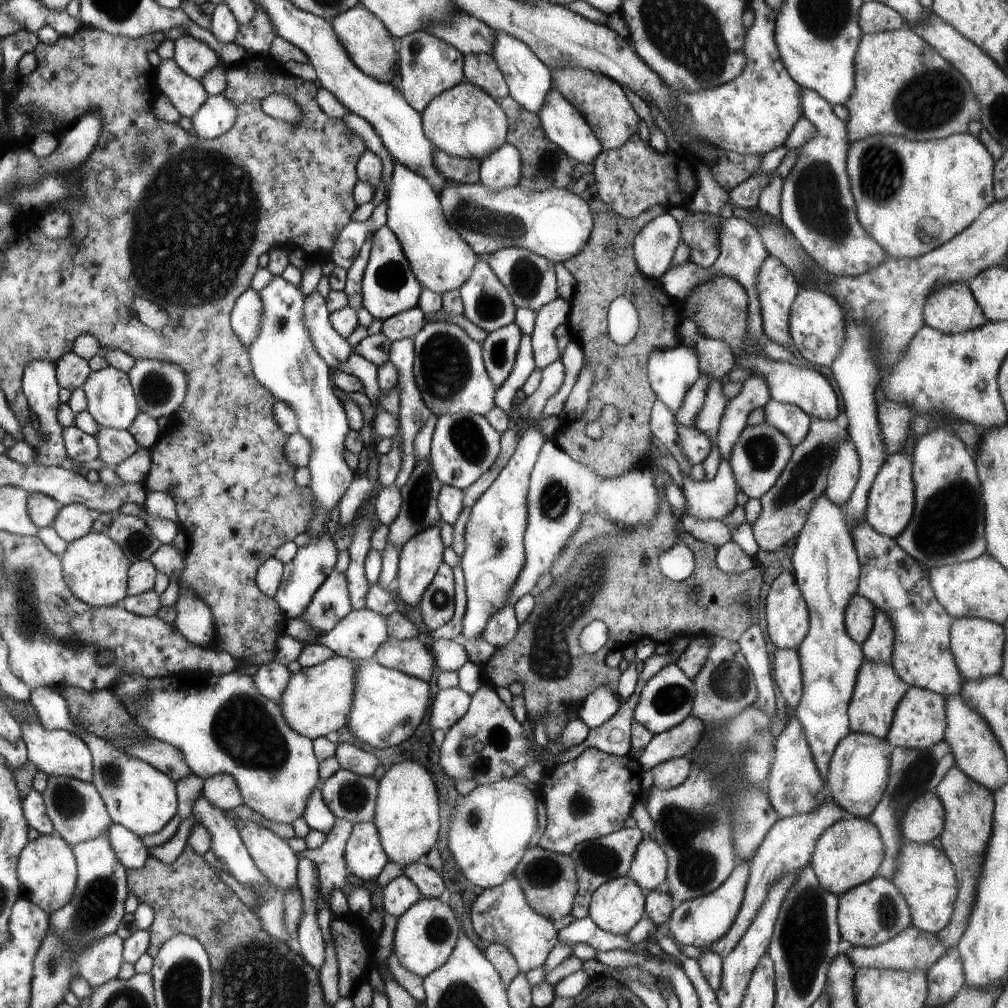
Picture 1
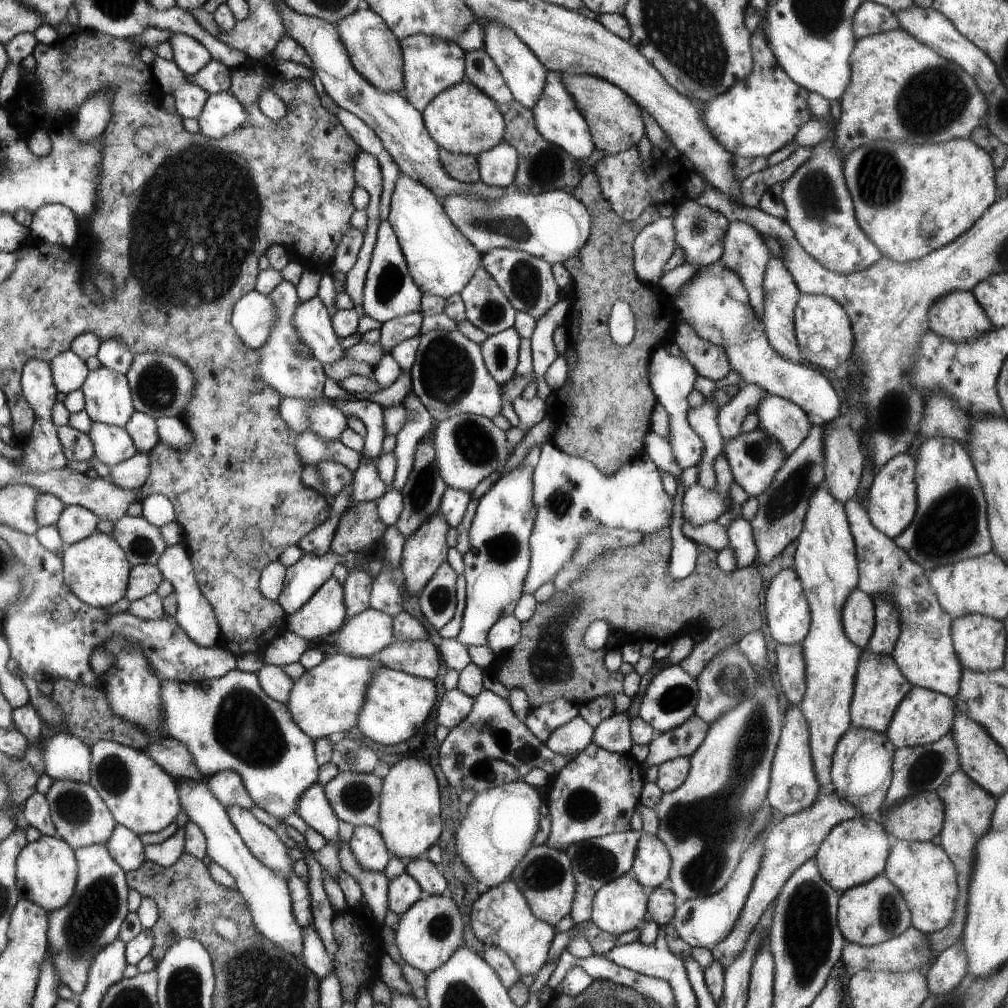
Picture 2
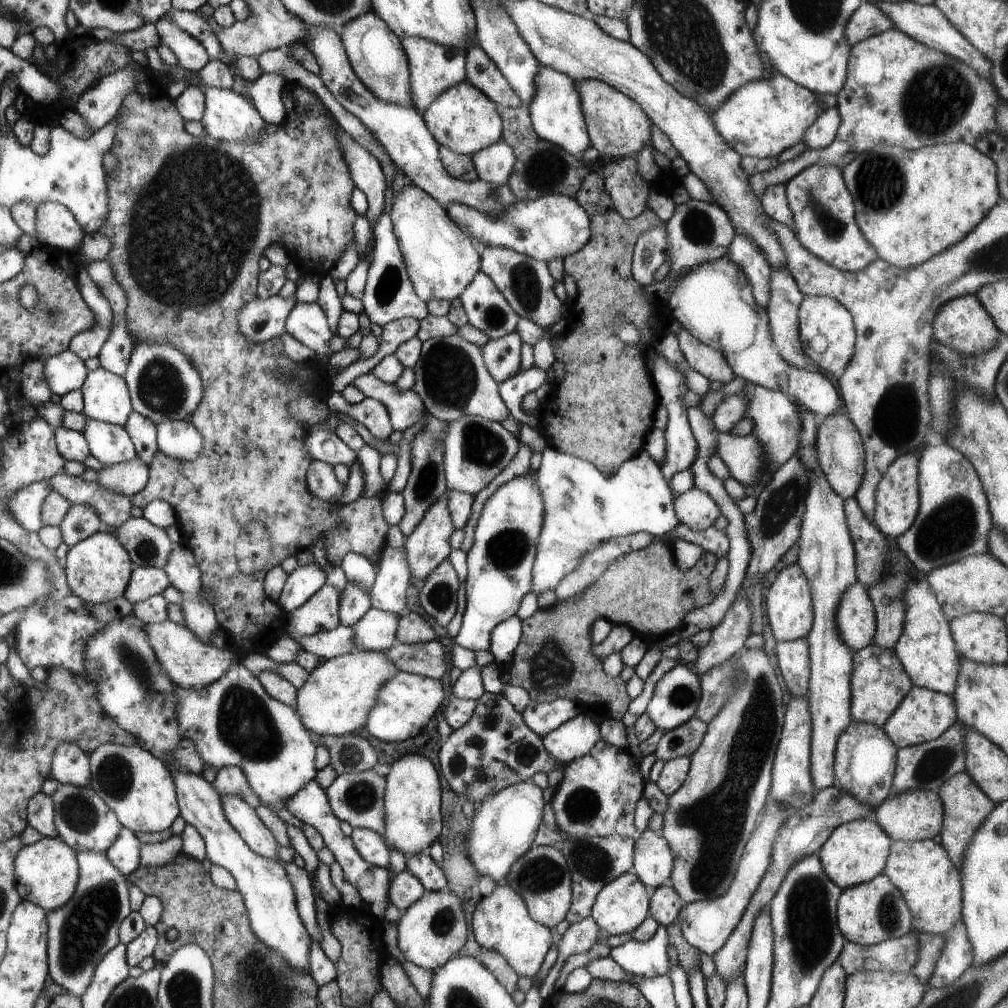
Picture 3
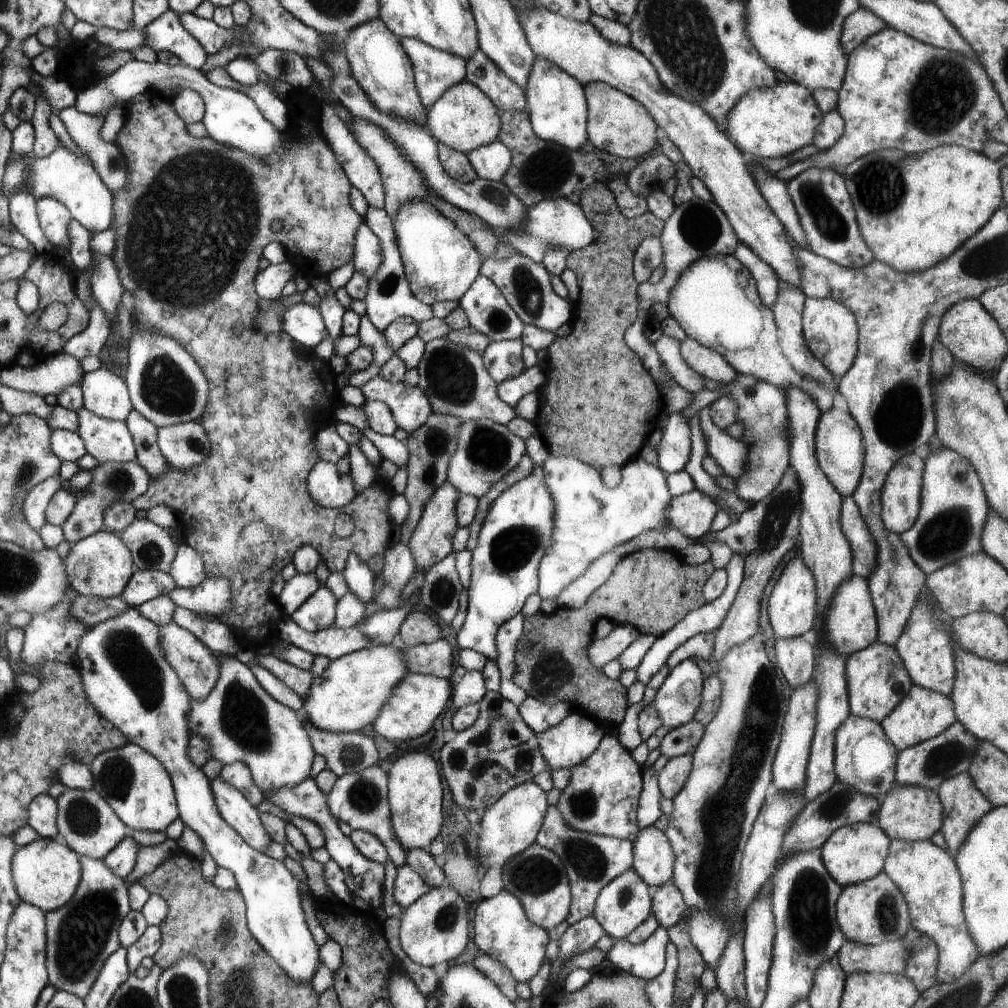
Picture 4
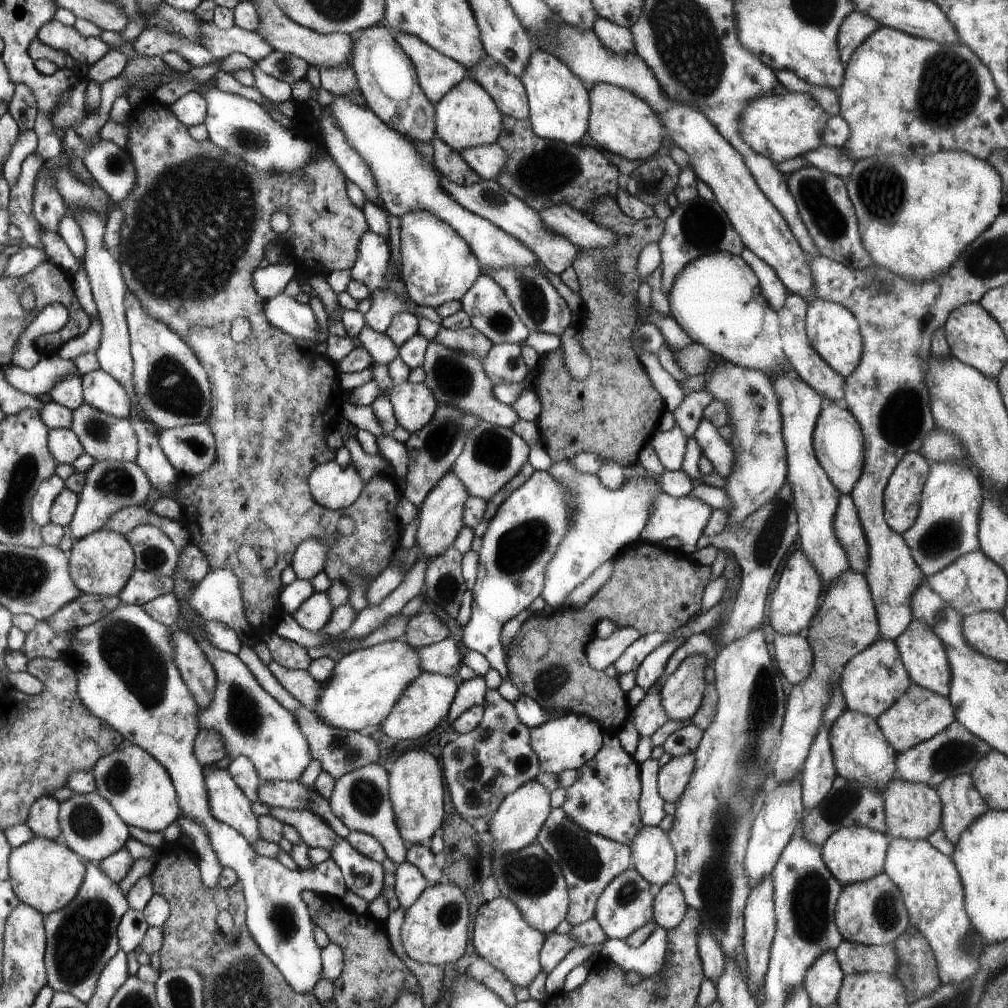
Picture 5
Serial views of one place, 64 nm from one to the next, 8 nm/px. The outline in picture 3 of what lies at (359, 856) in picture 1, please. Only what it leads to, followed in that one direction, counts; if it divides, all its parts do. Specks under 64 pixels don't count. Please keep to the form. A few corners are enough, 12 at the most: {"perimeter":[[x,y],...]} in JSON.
{"perimeter":[[357,828],[349,838],[369,866],[389,866],[381,834]]}

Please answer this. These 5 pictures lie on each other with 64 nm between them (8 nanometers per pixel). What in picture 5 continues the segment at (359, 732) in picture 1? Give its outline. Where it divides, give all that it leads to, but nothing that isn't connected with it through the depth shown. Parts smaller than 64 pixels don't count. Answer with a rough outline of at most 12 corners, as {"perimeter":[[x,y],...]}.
{"perimeter":[[421,674],[381,722],[393,740],[423,736],[451,710],[459,682]]}

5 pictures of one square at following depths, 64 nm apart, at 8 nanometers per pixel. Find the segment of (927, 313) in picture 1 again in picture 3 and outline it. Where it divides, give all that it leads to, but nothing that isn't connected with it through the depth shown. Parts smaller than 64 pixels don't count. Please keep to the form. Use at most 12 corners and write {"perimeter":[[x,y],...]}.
{"perimeter":[[977,296],[945,302],[933,340],[975,358],[999,328]]}

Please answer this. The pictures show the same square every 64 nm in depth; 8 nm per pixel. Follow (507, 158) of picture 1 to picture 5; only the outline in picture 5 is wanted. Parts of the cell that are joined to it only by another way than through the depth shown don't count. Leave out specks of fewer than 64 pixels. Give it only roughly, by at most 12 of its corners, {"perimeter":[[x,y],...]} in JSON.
{"perimeter":[[497,142],[459,154],[483,180],[497,178],[507,154]]}

